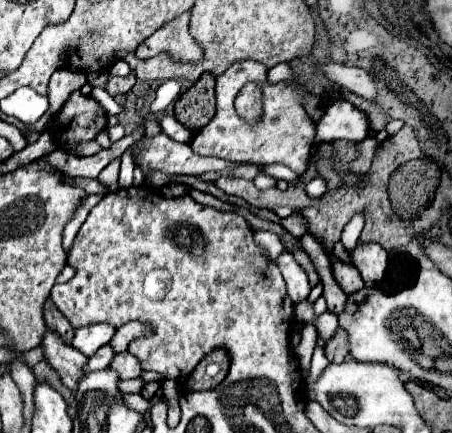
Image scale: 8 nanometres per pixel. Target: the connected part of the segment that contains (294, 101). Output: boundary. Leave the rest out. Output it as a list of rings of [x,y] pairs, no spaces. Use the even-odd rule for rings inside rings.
[[[235,63],[217,77],[215,93],[217,113],[211,123],[197,131],[191,143],[195,153],[257,166],[283,163],[299,175],[307,171],[307,157],[313,145],[315,123],[305,113],[295,83],[269,85],[265,83],[265,67],[261,63]],[[247,83],[257,83],[261,87],[261,117],[257,121],[241,119],[235,111],[235,97]]]

